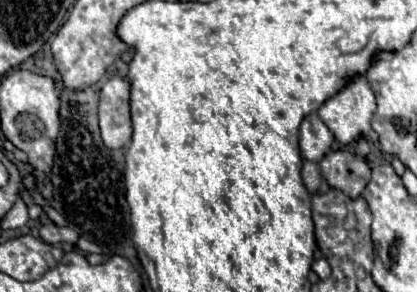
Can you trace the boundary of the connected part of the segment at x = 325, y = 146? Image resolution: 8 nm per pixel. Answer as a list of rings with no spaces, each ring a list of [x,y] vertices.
[[[308,114],[300,124],[300,152],[302,158],[310,162],[320,162],[322,156],[332,148],[334,134],[328,126],[316,116]]]

